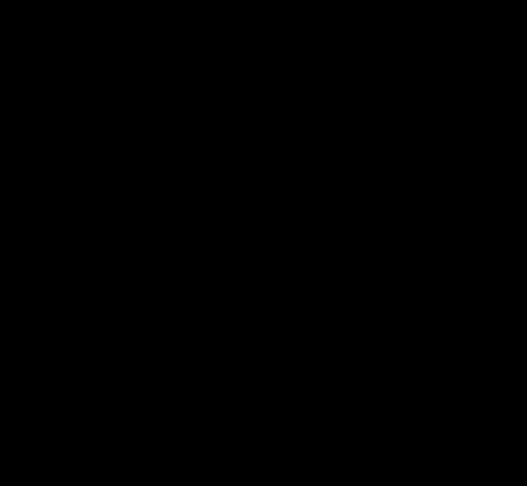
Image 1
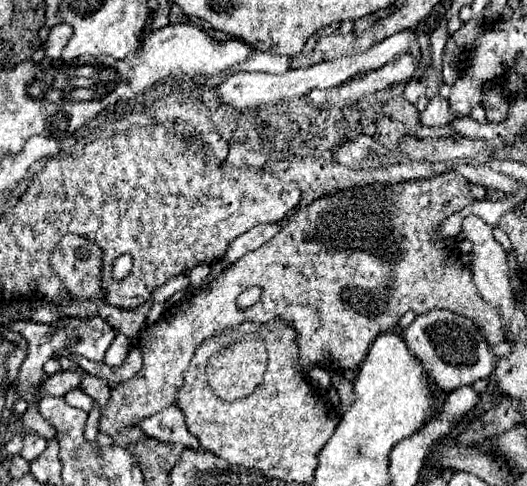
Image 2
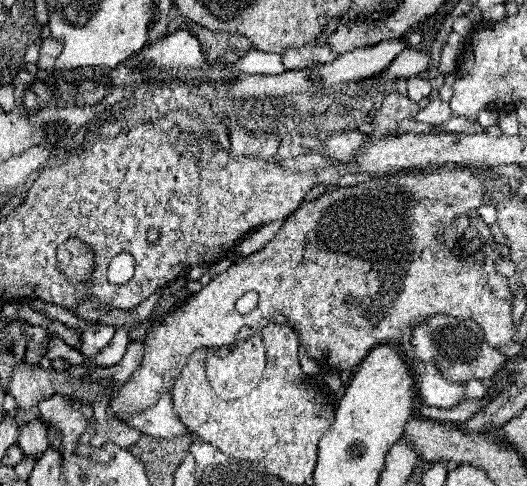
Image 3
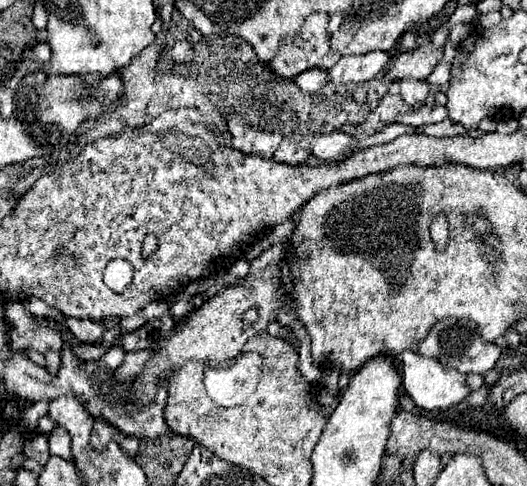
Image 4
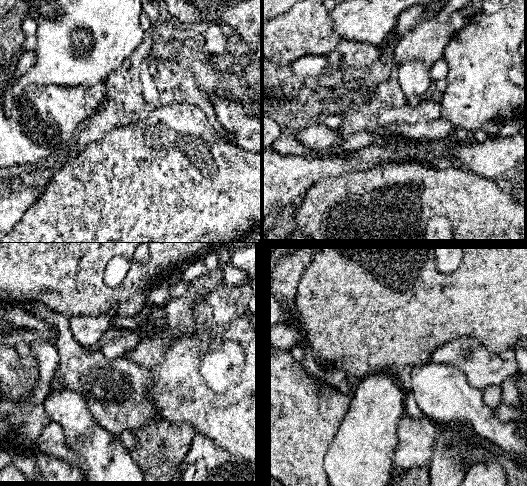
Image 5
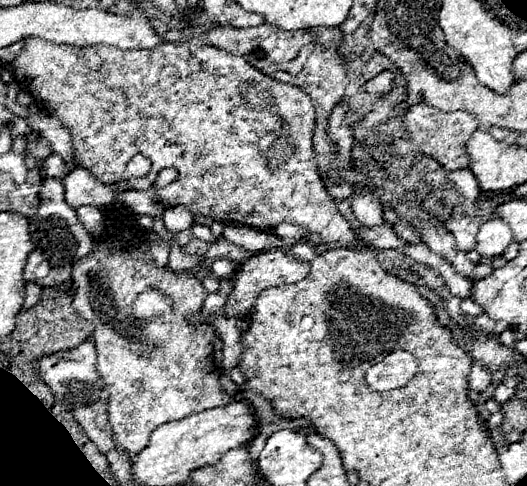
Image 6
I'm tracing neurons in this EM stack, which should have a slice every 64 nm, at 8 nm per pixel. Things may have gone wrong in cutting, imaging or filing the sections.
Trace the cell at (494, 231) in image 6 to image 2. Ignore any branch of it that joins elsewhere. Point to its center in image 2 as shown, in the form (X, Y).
(415, 90)

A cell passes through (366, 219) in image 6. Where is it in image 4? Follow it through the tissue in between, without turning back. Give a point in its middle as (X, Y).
(334, 147)

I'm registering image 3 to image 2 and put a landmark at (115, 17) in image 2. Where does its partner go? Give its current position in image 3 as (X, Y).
(113, 21)

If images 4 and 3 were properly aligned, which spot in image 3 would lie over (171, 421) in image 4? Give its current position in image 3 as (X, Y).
(173, 415)

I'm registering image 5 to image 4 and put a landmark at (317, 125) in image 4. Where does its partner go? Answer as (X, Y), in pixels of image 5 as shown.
(314, 114)

